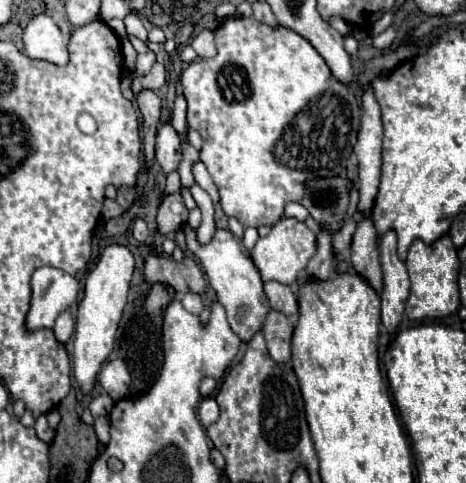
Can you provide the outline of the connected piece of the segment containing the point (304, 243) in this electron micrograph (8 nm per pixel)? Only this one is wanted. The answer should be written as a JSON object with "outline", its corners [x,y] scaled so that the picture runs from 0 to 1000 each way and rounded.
{"outline":[[[620,449],[620,453],[603,453],[594,466],[582,470],[582,482],[573,491],[560,491],[552,499],[552,507],[539,520],[539,532],[569,582],[599,582],[612,590],[629,590],[646,573],[646,561],[659,553],[676,520],[680,520],[676,478],[667,478],[650,458]]]}

